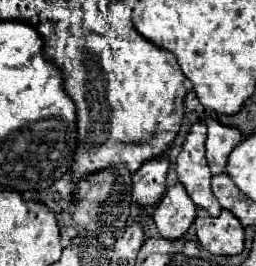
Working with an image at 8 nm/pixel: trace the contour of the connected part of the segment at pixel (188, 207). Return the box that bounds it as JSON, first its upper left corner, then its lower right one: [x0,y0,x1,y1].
[152,183,196,241]

